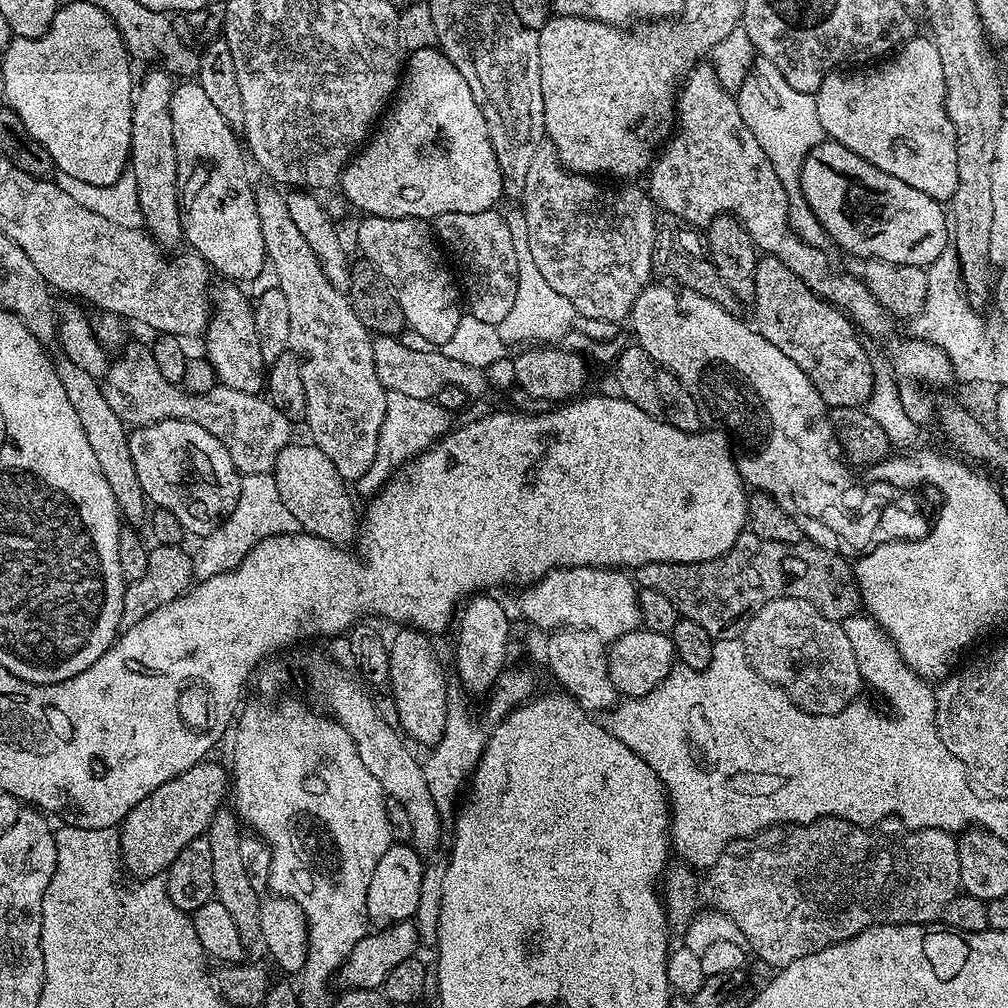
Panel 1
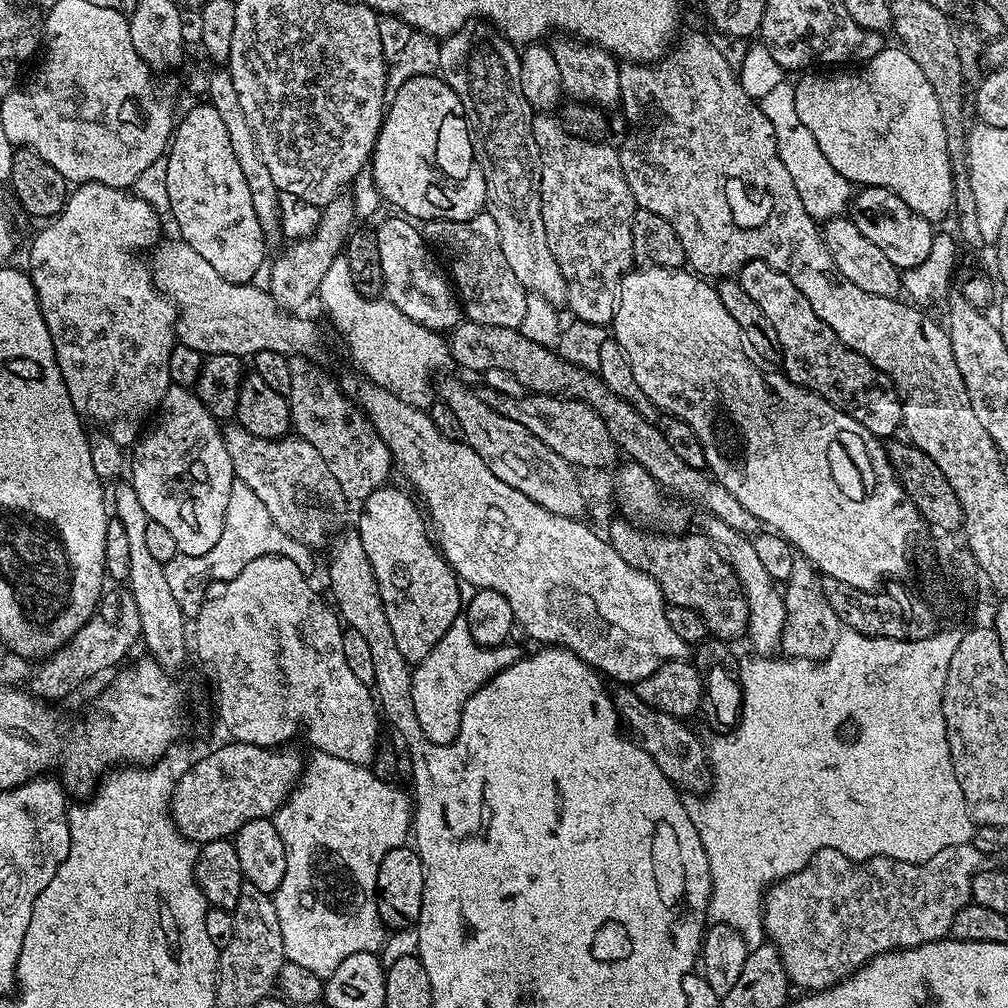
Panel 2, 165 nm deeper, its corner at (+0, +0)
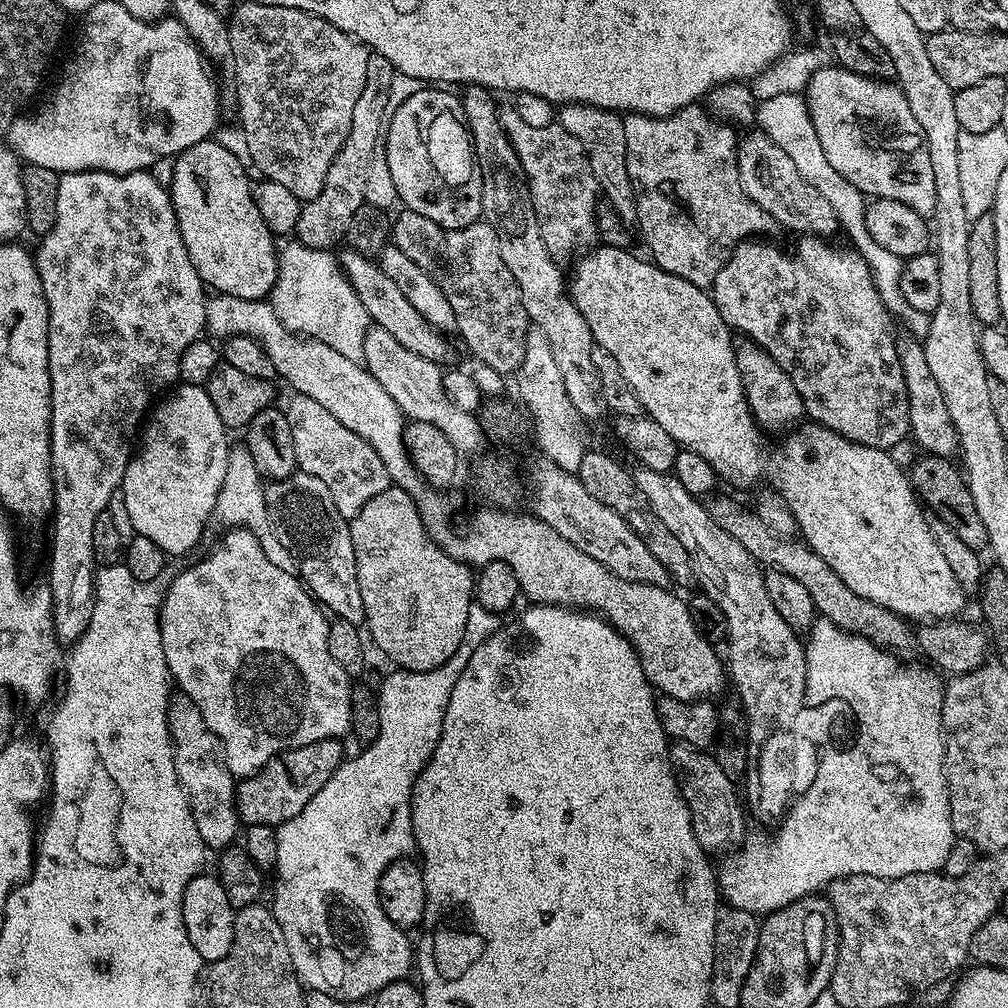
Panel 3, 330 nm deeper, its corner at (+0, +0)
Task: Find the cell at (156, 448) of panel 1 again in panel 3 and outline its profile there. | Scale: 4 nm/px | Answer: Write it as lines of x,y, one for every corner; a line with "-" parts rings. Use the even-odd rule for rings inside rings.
181,383
176,390
173,396
165,395
151,409
142,428
142,439
126,466
122,485
133,533
150,538
150,542
154,542
169,557
190,551
199,542
208,519
213,519
218,490
222,490
222,478
226,478
226,458
230,447
229,433
222,418
218,418
218,410
214,410
214,402
210,402
207,387

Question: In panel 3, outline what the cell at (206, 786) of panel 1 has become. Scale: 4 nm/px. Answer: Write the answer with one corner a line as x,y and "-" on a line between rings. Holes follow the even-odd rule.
319,740
313,744
291,748
281,752
277,759
271,760
265,768
254,775
243,777
236,785
236,810
240,814
241,821
245,825
279,826
298,815
306,806
306,802
310,802
310,798
314,798
314,794
318,794
318,790
322,790
322,786
326,786
330,778
334,778
334,770
338,770
338,766
344,763
346,753
342,745
340,740

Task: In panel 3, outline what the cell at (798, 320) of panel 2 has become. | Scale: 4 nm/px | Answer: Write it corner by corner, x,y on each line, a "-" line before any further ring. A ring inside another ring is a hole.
801,235
796,244
796,256
784,256
784,252
776,244
764,244
763,239
753,238
744,240
739,246
732,250
732,256
718,270
710,289
712,301
718,306
718,314
728,323
729,328
735,330
741,337
752,340
758,346
762,346
790,374
790,382
794,382
794,390
802,394
804,411
809,421
821,424
823,428
828,428
831,432
838,433
842,438
850,442
858,442
862,446
871,448
882,448
892,450
895,444
900,444
910,436
908,426
908,391
906,390
906,378
902,374
902,362
900,361
900,350
898,340
892,337
892,324
894,317
887,308
880,302
880,297
876,295
872,288
872,271
868,269
865,260
857,259
855,255
843,256
840,252
835,252
832,248
827,248
825,241
819,236

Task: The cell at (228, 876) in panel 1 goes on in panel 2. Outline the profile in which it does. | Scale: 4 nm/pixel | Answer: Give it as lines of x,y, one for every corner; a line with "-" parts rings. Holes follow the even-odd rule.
245,882
238,894
236,907
231,909
234,922
234,934
226,946
228,960
232,960
232,968
236,968
236,984
240,984
240,992
244,992
244,1000
266,999
273,995
276,988
276,976
286,963
282,946
282,930
278,926
278,914
271,895
263,892
256,882

